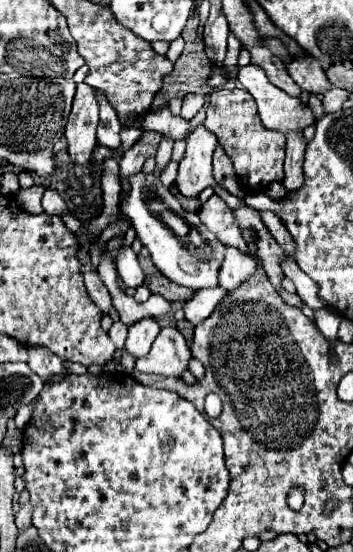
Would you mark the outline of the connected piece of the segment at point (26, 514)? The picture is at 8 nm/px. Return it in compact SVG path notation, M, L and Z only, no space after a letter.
M28 501L28 503L22 503L20 507L18 507L18 511L16 511L16 527L18 529L26 529L26 527L30 527L30 521L32 519L32 503Z

